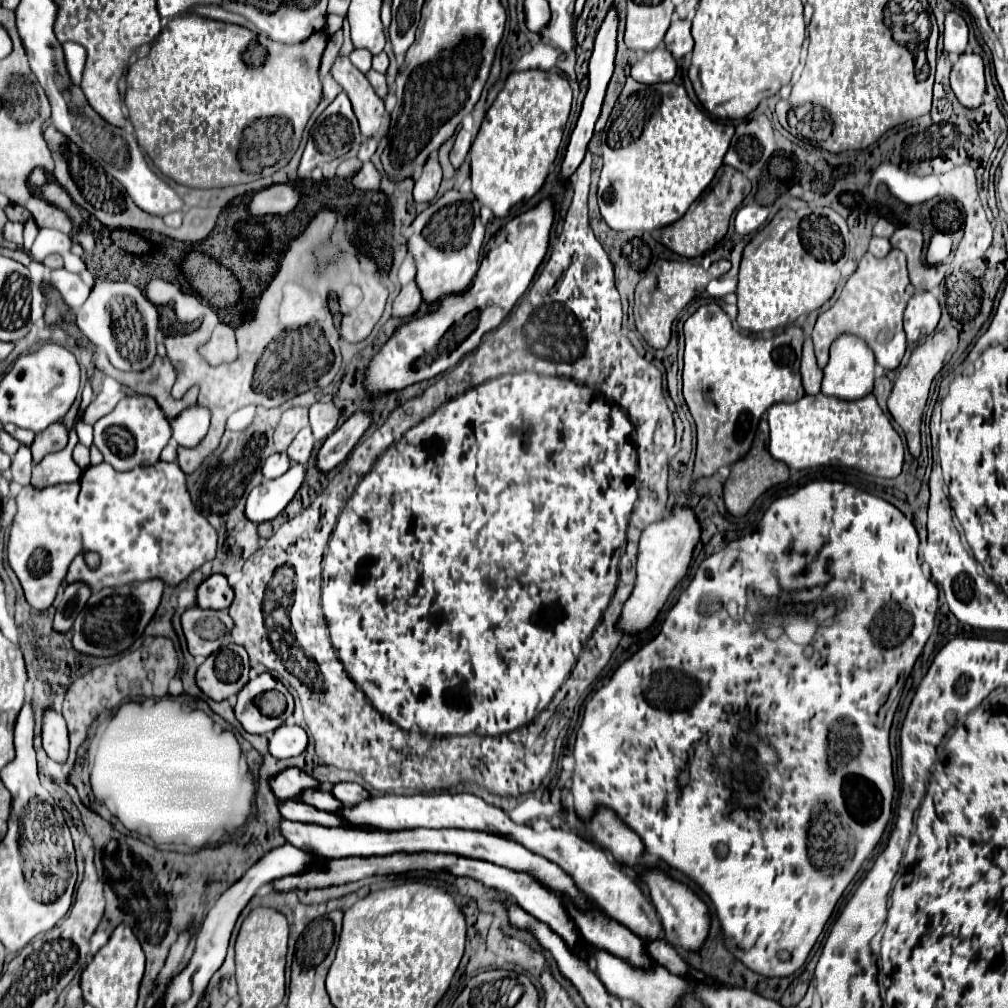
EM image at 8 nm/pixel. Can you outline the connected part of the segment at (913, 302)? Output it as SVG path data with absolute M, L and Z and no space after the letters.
M915 293L905 309L905 333L909 343L917 343L931 335L939 323L941 307L931 293Z

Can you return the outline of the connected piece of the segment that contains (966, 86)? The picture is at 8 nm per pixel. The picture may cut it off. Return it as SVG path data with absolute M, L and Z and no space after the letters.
M965 53L957 59L951 69L951 89L961 105L969 109L981 105L985 93L985 77L983 59L977 53Z

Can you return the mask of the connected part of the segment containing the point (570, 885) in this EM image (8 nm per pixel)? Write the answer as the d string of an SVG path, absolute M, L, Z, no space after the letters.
M285 821L281 823L281 833L283 837L303 849L303 851L313 851L317 855L323 855L327 859L341 859L341 857L373 857L373 855L391 855L395 851L407 851L407 853L417 853L417 851L433 851L433 853L455 853L471 859L485 859L491 863L497 863L501 867L509 867L513 871L527 873L541 881L547 889L565 893L575 905L585 907L587 897L575 887L573 879L555 863L549 859L543 859L541 855L531 853L523 845L491 835L485 831L465 831L465 829L411 829L411 831L353 831L353 829L341 829L341 827L321 827L313 823L295 823L295 821Z

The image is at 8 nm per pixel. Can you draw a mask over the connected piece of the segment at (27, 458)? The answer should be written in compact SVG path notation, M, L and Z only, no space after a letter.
M21 445L17 449L17 453L13 455L13 461L11 461L11 471L13 471L13 481L17 485L29 485L29 479L31 479L31 451L27 445Z

